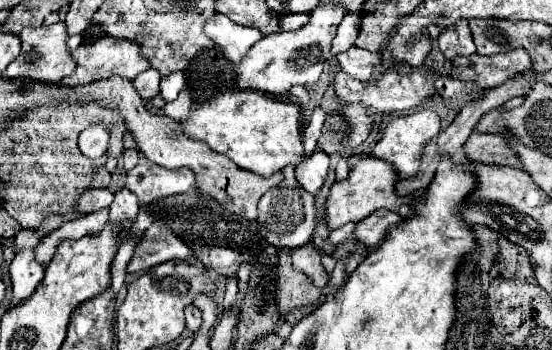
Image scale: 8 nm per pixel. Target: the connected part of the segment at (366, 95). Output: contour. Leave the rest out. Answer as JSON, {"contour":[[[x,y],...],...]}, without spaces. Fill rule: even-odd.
{"contour":[[[414,69],[410,75],[400,75],[396,71],[386,71],[386,75],[382,75],[382,79],[374,85],[374,83],[362,83],[352,79],[350,75],[346,75],[344,71],[336,71],[334,73],[334,93],[336,99],[344,101],[344,105],[354,105],[354,103],[362,103],[366,107],[366,111],[370,111],[370,115],[374,113],[392,113],[392,111],[408,111],[412,107],[418,107],[424,99],[428,99],[434,93],[434,87],[430,83],[430,77],[434,75],[434,71],[428,69]]]}

